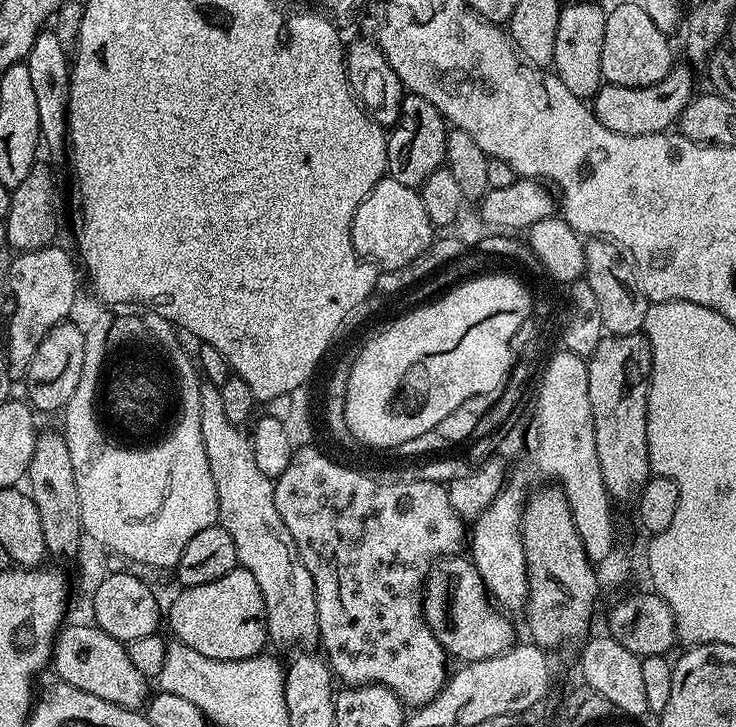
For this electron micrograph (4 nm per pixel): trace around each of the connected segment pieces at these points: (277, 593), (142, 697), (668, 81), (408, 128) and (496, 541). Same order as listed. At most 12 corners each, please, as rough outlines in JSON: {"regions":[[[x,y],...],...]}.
{"regions":[[[200,385],[218,523],[266,602],[269,641],[320,639],[316,583],[249,433]],[[68,622],[52,646],[63,683],[143,709],[149,677],[95,623]],[[677,63],[654,86],[605,83],[590,104],[606,130],[668,132],[694,98]],[[405,95],[387,133],[387,175],[420,185],[445,163],[449,125]],[[509,479],[470,528],[470,559],[505,613],[528,603],[526,491]]]}

